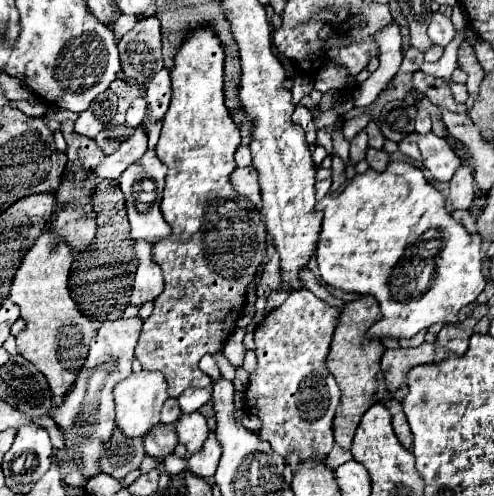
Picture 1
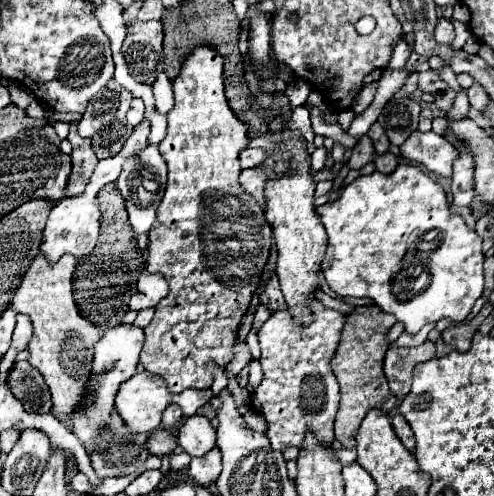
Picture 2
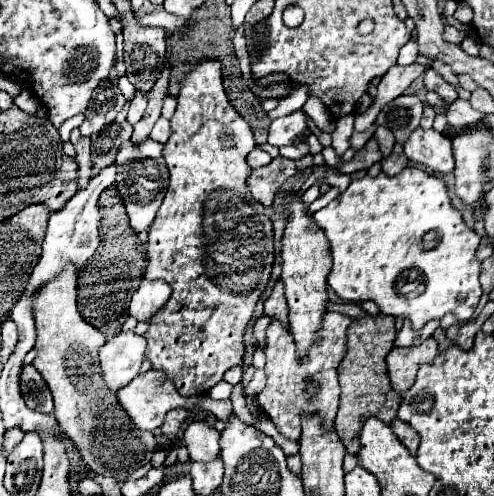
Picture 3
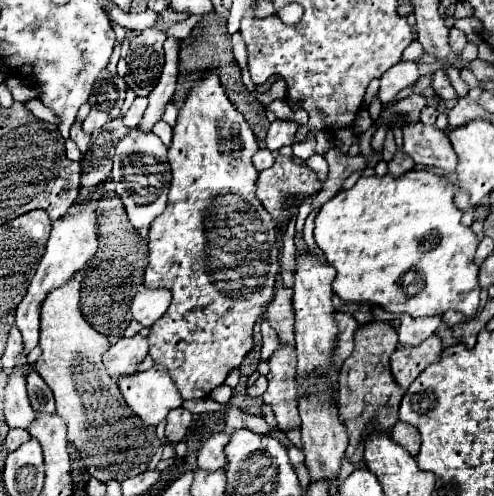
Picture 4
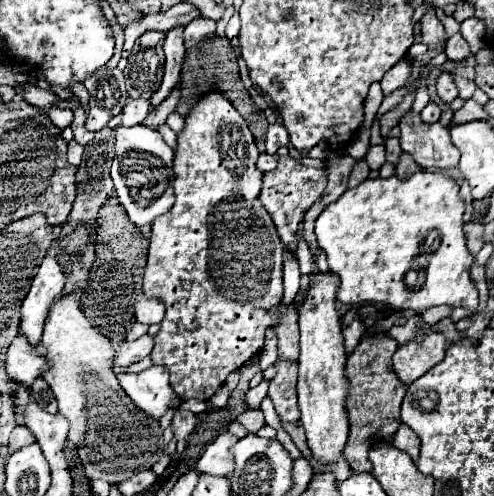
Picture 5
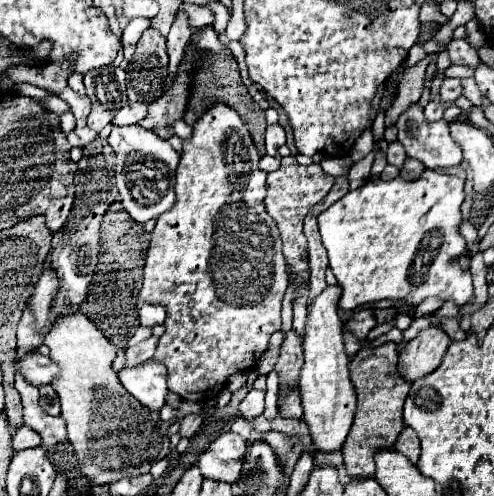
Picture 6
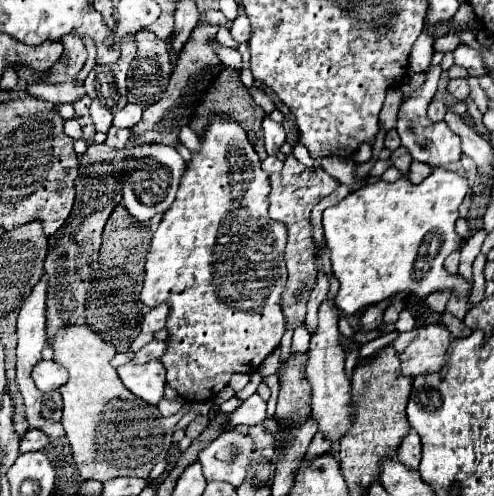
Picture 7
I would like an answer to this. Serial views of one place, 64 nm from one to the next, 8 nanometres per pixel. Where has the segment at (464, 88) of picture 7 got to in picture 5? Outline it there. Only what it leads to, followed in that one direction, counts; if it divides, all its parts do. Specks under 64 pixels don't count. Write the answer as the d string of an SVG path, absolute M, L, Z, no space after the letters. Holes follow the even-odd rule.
M442 72L442 74L438 76L436 90L438 90L438 96L440 96L444 102L452 102L452 100L458 96L456 84L454 84L454 80L452 80L452 76L450 76L448 72Z

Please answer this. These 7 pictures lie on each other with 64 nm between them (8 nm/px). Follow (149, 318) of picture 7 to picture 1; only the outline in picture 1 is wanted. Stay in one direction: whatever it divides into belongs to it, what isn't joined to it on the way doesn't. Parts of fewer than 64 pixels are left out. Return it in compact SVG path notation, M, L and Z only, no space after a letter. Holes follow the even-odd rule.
M136 242L134 250L138 258L138 268L134 272L134 288L132 288L130 302L142 306L144 302L154 300L162 292L164 280L162 280L160 266L156 266L156 262L152 260L152 244Z

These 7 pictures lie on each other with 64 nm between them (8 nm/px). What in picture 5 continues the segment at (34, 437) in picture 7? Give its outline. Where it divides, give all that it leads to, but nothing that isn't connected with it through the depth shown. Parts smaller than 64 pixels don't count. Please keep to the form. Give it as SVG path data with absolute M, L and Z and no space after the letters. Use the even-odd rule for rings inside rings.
M16 426L16 428L12 430L12 434L10 434L8 448L10 448L12 452L16 452L16 450L20 450L22 446L28 446L28 444L32 444L32 442L36 442L36 438L32 436L32 432L30 432L26 426Z

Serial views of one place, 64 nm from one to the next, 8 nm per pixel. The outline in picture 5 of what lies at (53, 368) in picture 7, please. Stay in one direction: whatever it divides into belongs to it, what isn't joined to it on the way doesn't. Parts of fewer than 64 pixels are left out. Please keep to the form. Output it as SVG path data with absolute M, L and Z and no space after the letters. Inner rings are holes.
M18 334L12 344L8 346L6 352L6 372L12 380L16 382L24 382L24 384L32 384L34 378L42 376L42 372L48 368L50 364L44 360L44 356L38 356L36 350L28 344L26 336Z

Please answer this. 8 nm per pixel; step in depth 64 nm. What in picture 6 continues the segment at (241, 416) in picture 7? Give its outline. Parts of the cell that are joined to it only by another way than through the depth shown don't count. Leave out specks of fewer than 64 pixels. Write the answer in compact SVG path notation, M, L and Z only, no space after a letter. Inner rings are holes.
M250 390L240 404L240 416L242 418L260 416L264 412L264 396L266 396L264 390Z

